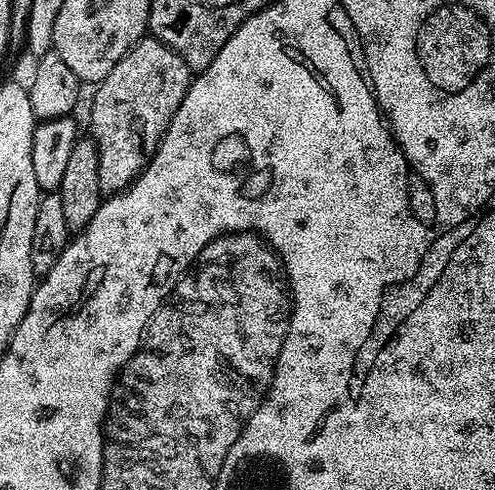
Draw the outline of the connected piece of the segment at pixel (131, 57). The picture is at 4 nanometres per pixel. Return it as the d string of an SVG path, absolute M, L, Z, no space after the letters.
M143 37L93 88L88 135L98 150L102 192L125 191L137 179L156 153L191 82L190 67L175 51L159 39Z

